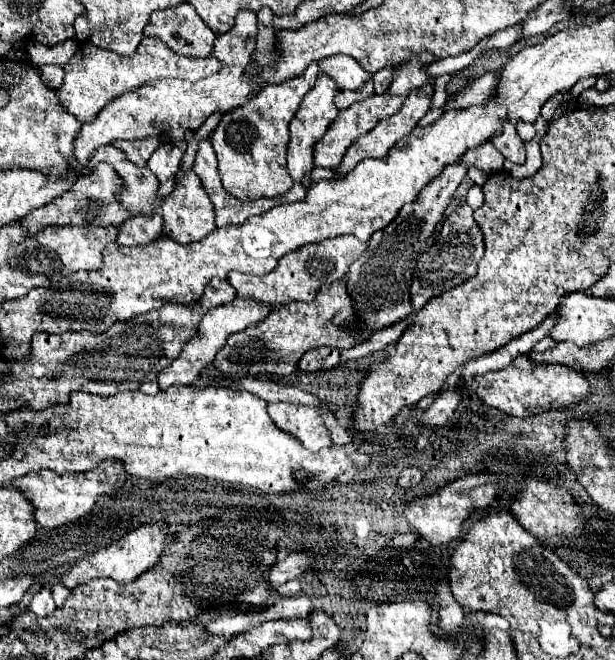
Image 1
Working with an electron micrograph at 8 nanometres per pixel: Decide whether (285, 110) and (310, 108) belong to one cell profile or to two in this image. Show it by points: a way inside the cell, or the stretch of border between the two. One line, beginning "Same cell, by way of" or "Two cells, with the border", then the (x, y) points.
Two cells, with the border (294, 182), (286, 168), (287, 149), (291, 140), (289, 127), (291, 121), (295, 118), (295, 113), (297, 113), (303, 97), (313, 88), (320, 73)

